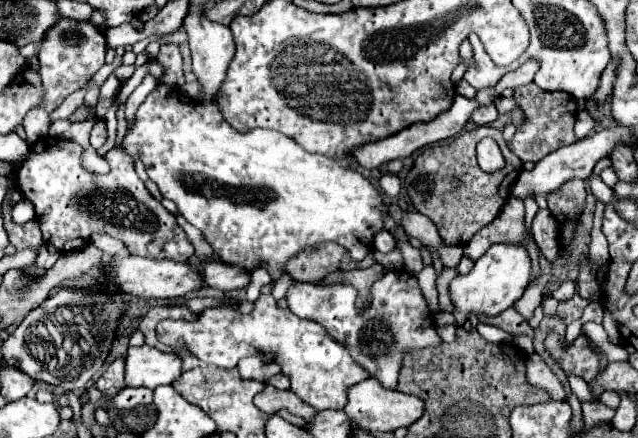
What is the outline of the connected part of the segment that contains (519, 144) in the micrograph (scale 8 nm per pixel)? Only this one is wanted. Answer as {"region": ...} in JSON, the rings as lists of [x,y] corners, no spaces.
{"region":[[[531,82],[527,86],[515,88],[513,98],[523,110],[525,122],[521,124],[521,128],[517,128],[515,136],[507,142],[507,146],[523,162],[539,162],[543,156],[557,150],[559,146],[567,146],[577,140],[573,134],[573,124],[577,116],[577,100],[571,98],[571,94],[545,92]]]}

